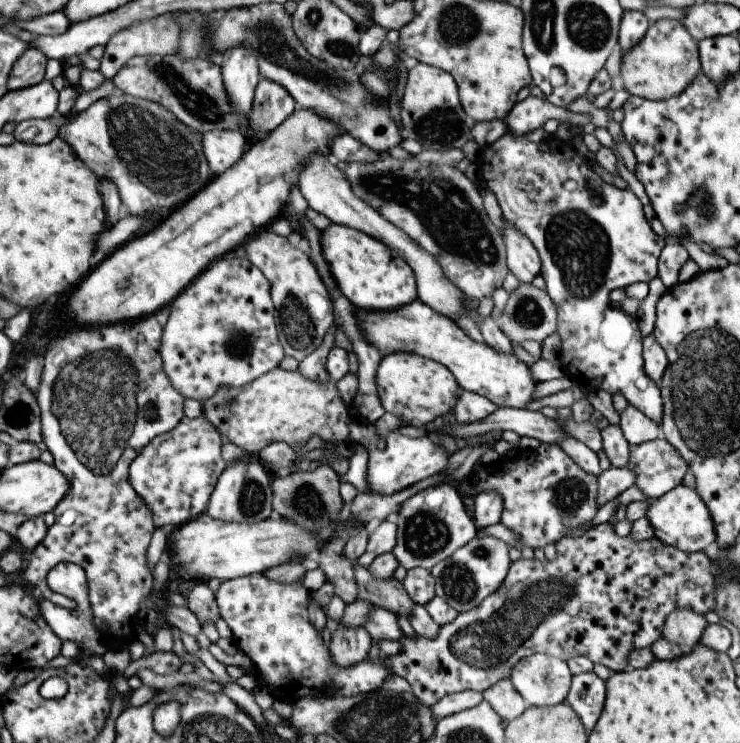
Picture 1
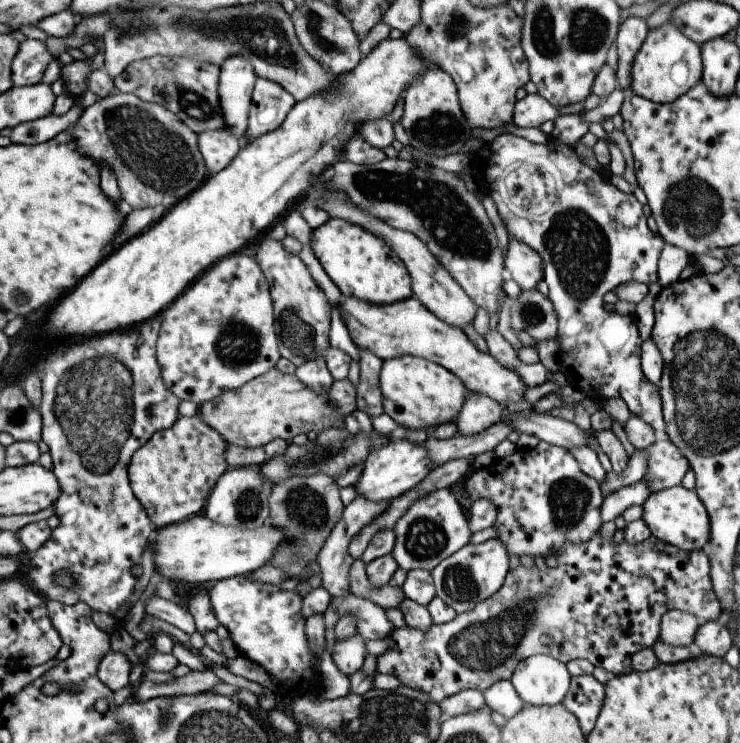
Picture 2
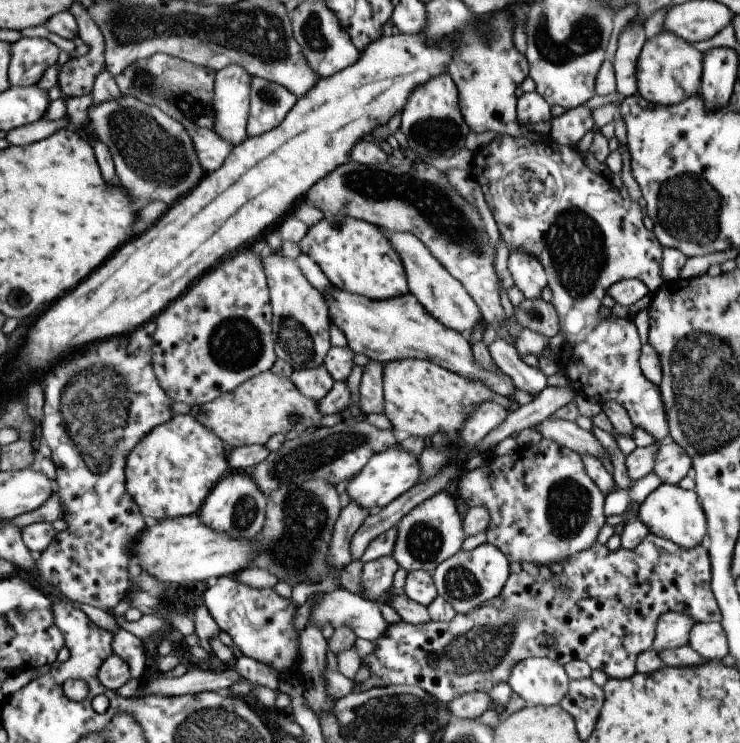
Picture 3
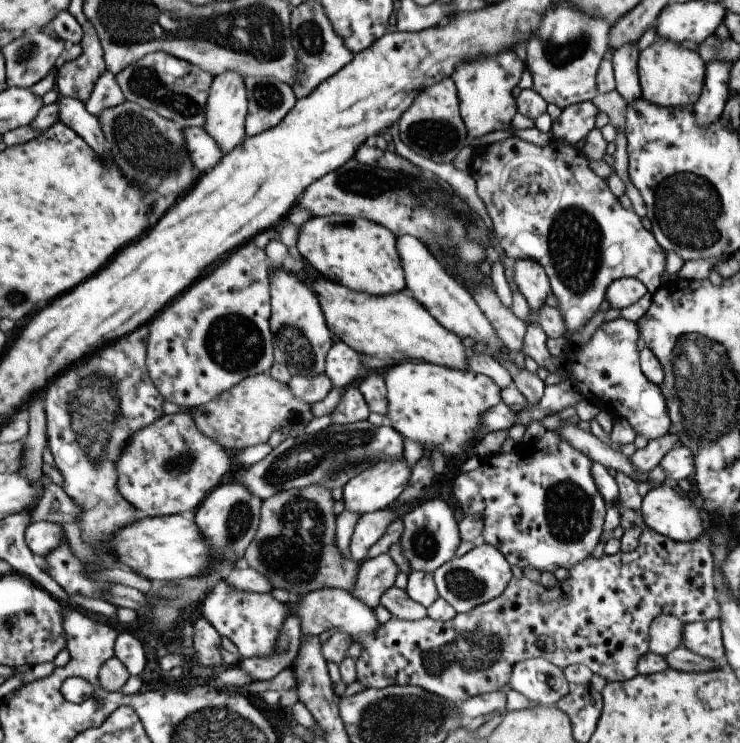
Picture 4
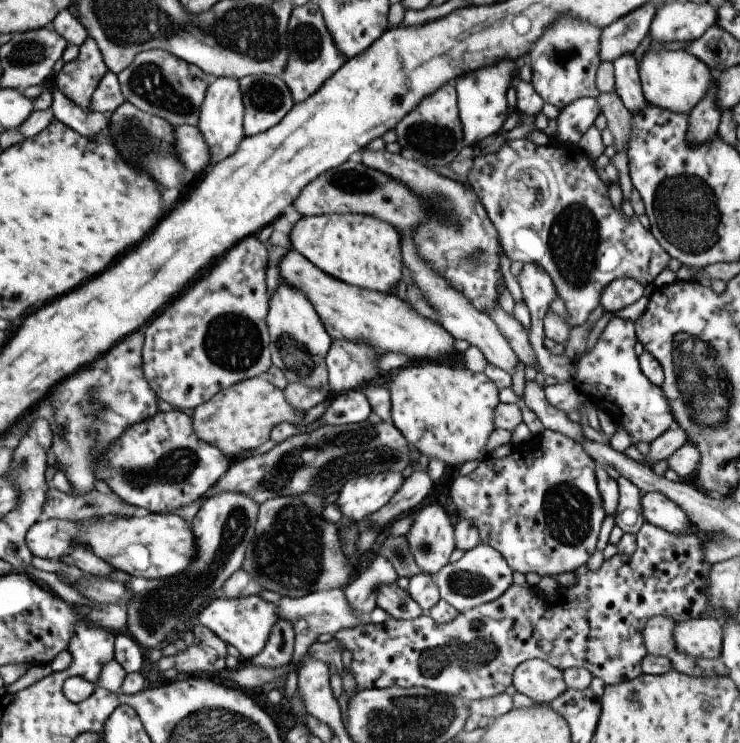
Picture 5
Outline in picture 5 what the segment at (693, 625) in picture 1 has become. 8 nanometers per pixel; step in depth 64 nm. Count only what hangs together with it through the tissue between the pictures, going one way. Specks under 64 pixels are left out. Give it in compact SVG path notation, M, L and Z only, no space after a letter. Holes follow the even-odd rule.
M662 615L649 618L642 631L648 655L668 657L676 651L673 630L676 621Z

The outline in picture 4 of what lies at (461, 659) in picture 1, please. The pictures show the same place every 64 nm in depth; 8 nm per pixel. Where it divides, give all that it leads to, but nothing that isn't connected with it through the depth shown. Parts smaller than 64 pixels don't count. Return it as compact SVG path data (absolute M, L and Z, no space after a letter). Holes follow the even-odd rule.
M646 527L645 534L641 536L641 541L638 544L638 547L635 550L632 550L631 552L618 552L617 554L614 554L613 556L608 556L608 554L603 554L601 558L596 559L592 554L588 556L588 558L584 558L582 562L578 562L578 564L574 564L574 566L570 566L568 568L569 577L564 580L558 580L555 586L546 588L540 584L540 582L534 582L526 578L526 576L522 576L520 580L518 578L512 578L510 580L510 583L508 586L506 586L506 589L504 590L504 593L500 594L497 598L494 598L493 600L490 600L489 602L486 602L485 604L476 606L473 610L470 610L466 613L458 613L457 616L454 616L451 620L448 621L436 621L429 617L424 617L422 620L418 621L404 621L398 618L392 618L392 620L388 620L388 622L384 624L380 624L378 628L375 630L375 634L370 634L370 636L360 636L360 638L353 638L353 642L360 642L362 644L362 655L359 657L359 659L356 659L356 672L357 674L357 682L360 682L360 684L363 684L366 688L374 688L374 689L384 689L388 686L393 685L399 685L399 686L405 686L405 685L415 685L423 690L426 690L427 692L430 692L432 694L436 694L436 696L440 698L444 698L446 702L452 702L452 704L458 704L462 700L468 700L468 698L471 698L472 696L478 696L478 694L489 694L492 692L499 692L504 686L506 687L506 684L509 684L510 681L510 674L512 674L512 670L514 669L514 666L517 666L518 662L523 662L527 659L532 658L544 658L545 660L548 660L548 662L552 662L552 664L556 664L558 668L566 668L566 666L571 666L574 664L582 664L583 666L588 666L590 670L592 670L593 674L600 674L604 680L607 682L615 682L615 681L626 681L631 680L634 678L634 676L637 676L638 670L638 660L644 656L644 654L647 654L649 652L649 644L650 644L650 626L653 625L654 618L664 614L664 615L673 615L676 616L676 618L680 618L684 624L688 623L696 623L696 622L710 622L710 620L719 620L721 613L720 613L720 606L718 605L718 600L716 599L716 589L714 588L713 580L715 579L715 566L712 558L712 551L710 549L710 545L706 539L698 539L694 540L694 542L674 542L674 540L670 540L670 538L666 538L666 536L662 536L662 534L658 534L658 532L654 532L654 530L650 530Z

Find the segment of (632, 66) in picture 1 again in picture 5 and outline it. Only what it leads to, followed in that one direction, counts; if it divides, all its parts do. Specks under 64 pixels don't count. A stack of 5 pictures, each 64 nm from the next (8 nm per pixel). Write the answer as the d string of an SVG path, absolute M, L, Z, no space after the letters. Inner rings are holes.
M682 49L646 53L639 66L641 87L648 104L687 115L707 95L721 74Z

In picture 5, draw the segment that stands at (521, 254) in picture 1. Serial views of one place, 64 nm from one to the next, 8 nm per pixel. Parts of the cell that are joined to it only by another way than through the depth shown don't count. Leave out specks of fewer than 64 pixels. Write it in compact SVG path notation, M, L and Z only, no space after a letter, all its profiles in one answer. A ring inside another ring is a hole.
M524 263L522 271L516 277L516 280L519 282L523 292L523 303L528 307L531 316L531 325L528 330L529 341L536 353L539 370L544 374L544 376L554 376L558 383L573 380L575 377L574 374L576 373L575 361L566 357L553 355L544 344L546 336L543 327L543 318L550 310L550 302L558 296L556 287L552 282L552 278L550 278L550 275L539 264Z

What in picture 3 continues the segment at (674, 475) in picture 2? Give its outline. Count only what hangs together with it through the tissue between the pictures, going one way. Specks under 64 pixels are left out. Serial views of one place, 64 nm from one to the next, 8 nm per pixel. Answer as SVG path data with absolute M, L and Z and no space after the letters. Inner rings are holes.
M673 440L660 441L652 472L661 484L678 485L692 469L690 456Z

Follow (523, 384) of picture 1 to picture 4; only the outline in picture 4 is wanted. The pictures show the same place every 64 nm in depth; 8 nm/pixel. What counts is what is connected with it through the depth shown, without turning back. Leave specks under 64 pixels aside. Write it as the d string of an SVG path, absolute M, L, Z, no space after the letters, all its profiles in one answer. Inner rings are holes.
M300 257L289 259L287 266L292 267L294 274L309 282L331 335L336 335L347 346L360 354L376 357L378 359L392 359L394 363L407 360L425 361L434 365L452 368L452 370L469 369L469 352L454 332L446 330L421 306L409 289L390 296L370 296L362 292L354 292L346 286L332 282L321 275L310 282L306 276L306 262Z

